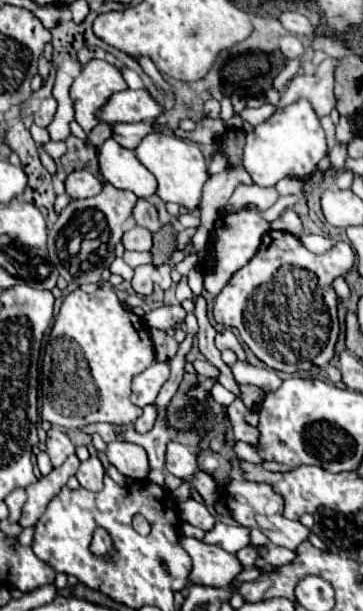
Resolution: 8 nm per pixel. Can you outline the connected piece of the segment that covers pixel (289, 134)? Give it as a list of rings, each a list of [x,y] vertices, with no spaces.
[[[299,100],[275,112],[267,122],[255,126],[255,130],[247,134],[243,166],[251,174],[255,184],[275,186],[275,182],[279,182],[285,176],[291,178],[311,176],[317,168],[317,162],[325,156],[325,152],[327,142],[319,118],[307,100]]]

